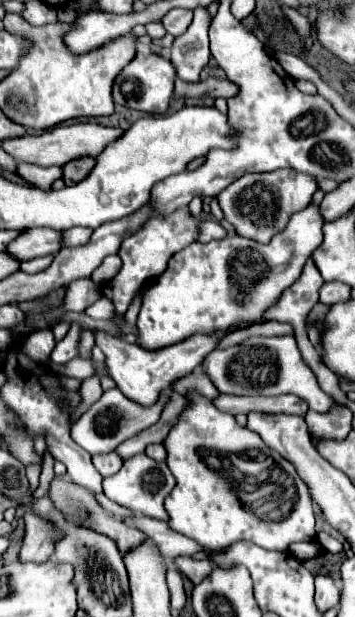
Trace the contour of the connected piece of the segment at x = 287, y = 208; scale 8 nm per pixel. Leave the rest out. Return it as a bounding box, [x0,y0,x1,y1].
[217,170,317,244]

